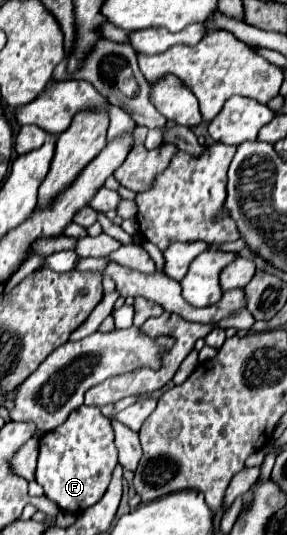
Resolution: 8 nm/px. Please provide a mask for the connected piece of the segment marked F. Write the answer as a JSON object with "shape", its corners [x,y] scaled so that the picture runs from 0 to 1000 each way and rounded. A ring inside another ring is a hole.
{"shape":[[[279,757],[209,798],[139,817],[125,899],[153,910],[153,925],[209,951],[279,959],[355,933],[383,907],[404,865],[411,839],[397,832],[383,783],[355,776],[341,757]]]}

